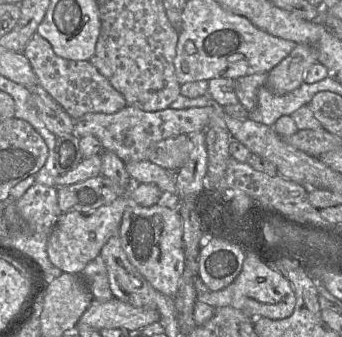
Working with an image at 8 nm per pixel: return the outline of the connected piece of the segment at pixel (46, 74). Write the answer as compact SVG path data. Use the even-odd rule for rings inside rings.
M38 32L27 43L24 55L45 90L75 120L87 113L113 114L127 106L124 96L117 91L90 60L69 60L55 54L51 44Z

